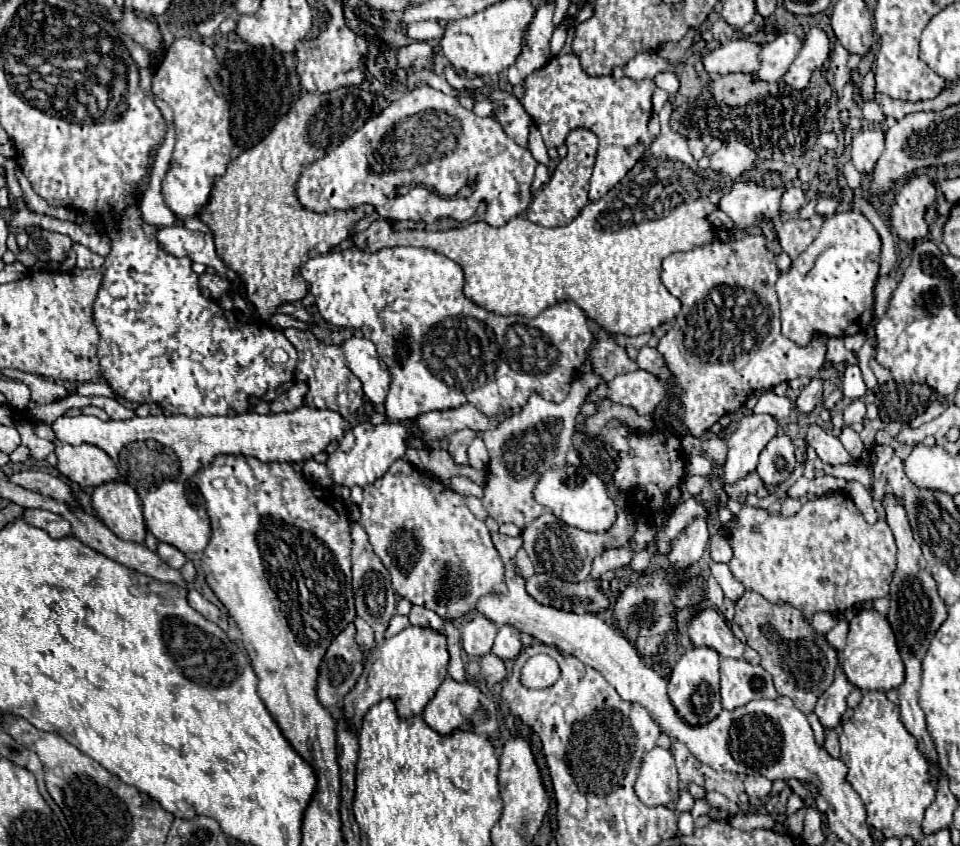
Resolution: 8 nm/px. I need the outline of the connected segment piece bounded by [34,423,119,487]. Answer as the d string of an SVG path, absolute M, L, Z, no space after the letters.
M38 423L34 428L37 436L54 443L58 459L57 471L65 475L69 481L79 483L81 487L97 487L107 481L119 479L119 473L111 457L107 457L107 453L103 453L99 447L87 443L79 447L61 443L50 425L45 423Z

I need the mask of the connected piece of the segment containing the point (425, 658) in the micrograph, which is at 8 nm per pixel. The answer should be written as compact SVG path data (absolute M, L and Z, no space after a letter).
M409 625L401 633L385 639L379 647L371 651L355 689L343 701L343 711L349 727L357 731L369 707L387 697L395 701L399 717L419 715L423 707L433 699L437 687L447 677L447 665L449 665L447 637L437 629Z

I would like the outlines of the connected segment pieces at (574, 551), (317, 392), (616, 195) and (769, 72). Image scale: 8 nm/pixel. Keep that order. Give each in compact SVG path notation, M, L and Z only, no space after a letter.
M543 513L537 517L527 529L523 529L523 547L533 561L533 567L537 573L547 573L551 577L559 577L563 581L585 581L591 573L593 559L607 547L619 547L627 543L635 533L635 519L629 513L621 513L615 527L611 527L605 533L589 533L581 531L577 527L569 527L561 519L557 519L553 513Z
M285 329L285 337L299 351L295 381L297 383L305 381L309 385L305 405L317 407L317 409L333 409L333 411L339 411L343 417L353 415L363 405L363 389L361 389L361 381L347 367L343 349L337 345L323 345L321 341L315 339L315 335L311 331Z
M665 103L659 113L661 135L627 173L627 177L623 177L605 197L589 203L579 213L579 217L565 227L541 227L525 217L515 217L503 227L491 227L485 221L475 221L465 227L447 231L395 231L385 219L377 219L369 225L367 231L353 235L353 243L359 249L371 253L383 247L399 245L431 247L463 267L465 295L473 303L497 315L519 313L525 317L537 317L543 309L569 299L575 301L587 313L587 317L595 319L595 323L607 333L649 333L655 327L673 321L681 309L681 301L673 297L661 283L661 261L671 253L689 251L697 245L701 247L703 243L713 243L715 227L709 221L709 215L717 211L723 191L731 189L731 181L727 181L727 177L719 177L719 173L713 169L695 169L697 161L687 149L687 139L675 133L669 125L671 111L671 103Z
M783 33L771 43L765 43L759 55L761 69L755 73L757 79L769 81L769 83L779 81L783 73L787 73L791 61L795 61L795 57L799 55L801 45L803 43L795 33Z

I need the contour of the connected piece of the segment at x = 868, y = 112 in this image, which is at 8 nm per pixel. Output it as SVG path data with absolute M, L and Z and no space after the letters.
M855 89L855 103L863 109L863 117L867 121L885 121L885 115L883 115L881 107L877 103L873 103L873 101L863 101L859 97L859 89Z

